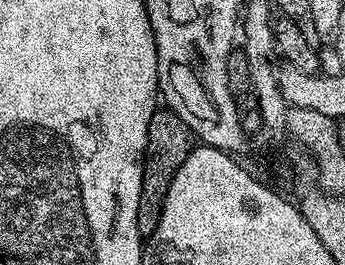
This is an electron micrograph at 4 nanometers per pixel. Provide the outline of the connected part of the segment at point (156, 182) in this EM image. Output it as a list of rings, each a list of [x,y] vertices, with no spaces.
[[[167,107],[157,108],[148,124],[148,138],[144,148],[144,170],[142,171],[142,195],[138,199],[138,231],[147,239],[162,219],[162,207],[166,203],[166,191],[178,175],[178,167],[186,163],[186,155],[194,148],[194,134],[181,117]]]

